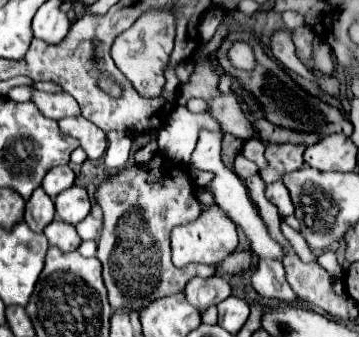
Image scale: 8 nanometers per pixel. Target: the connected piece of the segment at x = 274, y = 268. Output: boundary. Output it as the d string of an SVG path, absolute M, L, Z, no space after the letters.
M259 259L252 275L252 287L266 299L282 303L294 303L298 299L286 281L286 273L279 260Z

